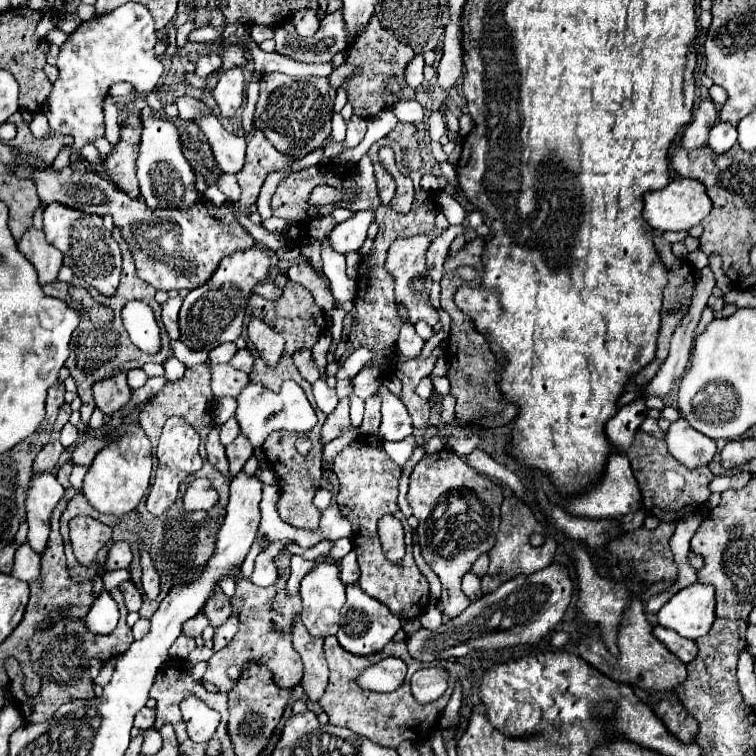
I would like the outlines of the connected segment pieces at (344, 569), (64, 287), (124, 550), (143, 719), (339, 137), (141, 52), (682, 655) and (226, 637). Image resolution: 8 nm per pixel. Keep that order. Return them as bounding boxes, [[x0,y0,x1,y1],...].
[[341,550,361,584],[43,280,69,302],[107,540,133,570],[135,706,155,730],[331,114,345,142],[43,2,163,152],[653,626,697,664],[213,615,239,652]]

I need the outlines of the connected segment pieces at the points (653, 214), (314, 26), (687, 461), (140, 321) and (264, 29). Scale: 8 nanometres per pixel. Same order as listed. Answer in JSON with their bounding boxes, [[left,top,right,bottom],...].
[[643,180,713,230],[291,8,319,36],[665,418,715,468],[121,304,161,354],[250,25,275,44]]

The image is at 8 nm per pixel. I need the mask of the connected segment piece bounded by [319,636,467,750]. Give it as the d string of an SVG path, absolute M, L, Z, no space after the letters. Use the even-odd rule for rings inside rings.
M327 636L325 638L325 644L323 644L323 652L325 652L325 660L329 664L329 684L327 684L327 690L325 694L321 696L319 700L319 706L327 712L329 716L329 722L333 726L345 726L349 730L353 730L355 734L359 736L365 736L369 740L373 740L375 744L379 746L385 746L385 748L393 748L397 750L397 746L403 742L403 740L409 740L413 744L417 742L423 742L427 740L433 730L431 728L437 728L437 722L439 722L439 716L443 712L443 708L447 706L449 702L449 696L451 696L451 690L453 690L453 684L455 684L455 678L463 678L467 674L467 668L461 666L461 664L449 664L449 662L443 662L439 660L435 666L441 666L449 672L449 688L445 690L445 694L441 698L437 698L435 702L429 702L429 704L419 704L413 694L411 694L411 688L409 688L409 678L413 676L413 672L417 672L419 668L427 668L427 664L423 662L415 662L411 660L411 656L407 656L407 646L405 642L389 642L381 652L377 652L377 656L351 656L347 650L343 650L337 642L335 636ZM387 656L397 656L401 658L409 672L407 672L407 678L405 678L405 684L401 684L395 692L389 692L389 694L379 694L379 692L371 692L371 690L363 690L359 684L357 684L357 676L371 664L387 658Z

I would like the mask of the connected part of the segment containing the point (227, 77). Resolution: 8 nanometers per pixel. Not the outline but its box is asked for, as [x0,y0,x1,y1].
[213,66,245,118]

